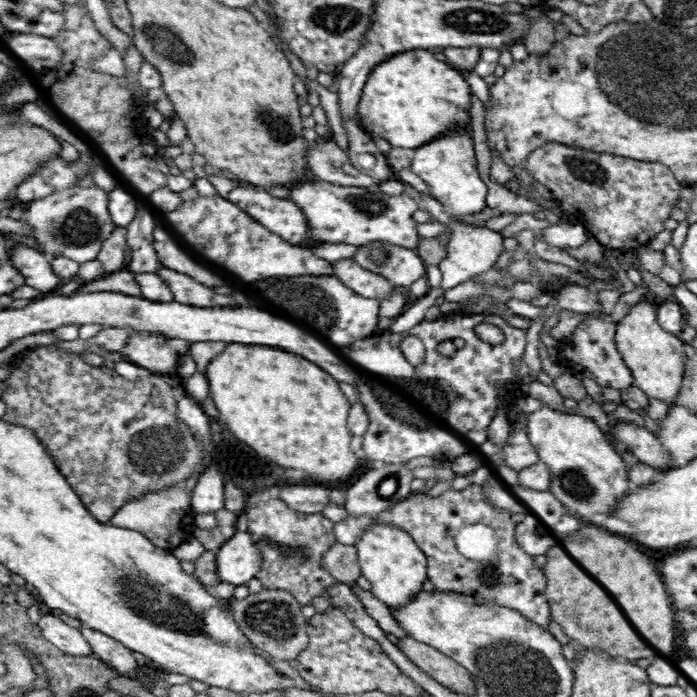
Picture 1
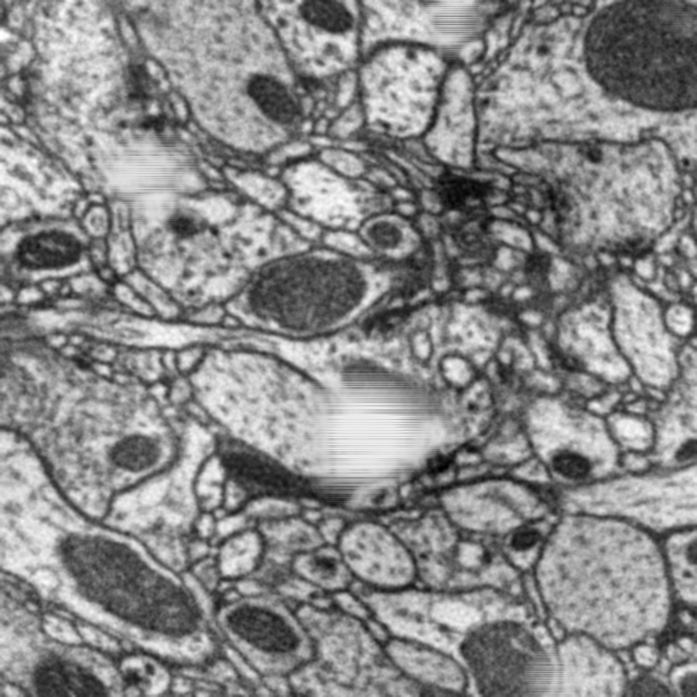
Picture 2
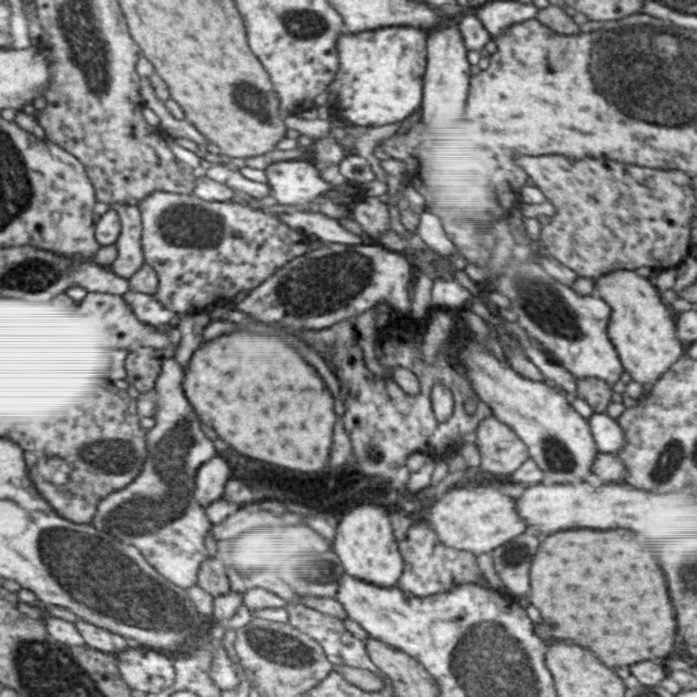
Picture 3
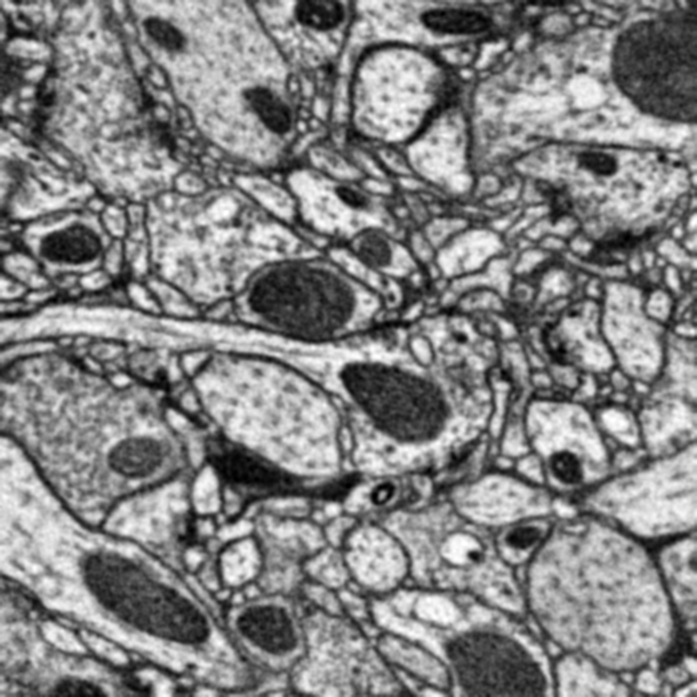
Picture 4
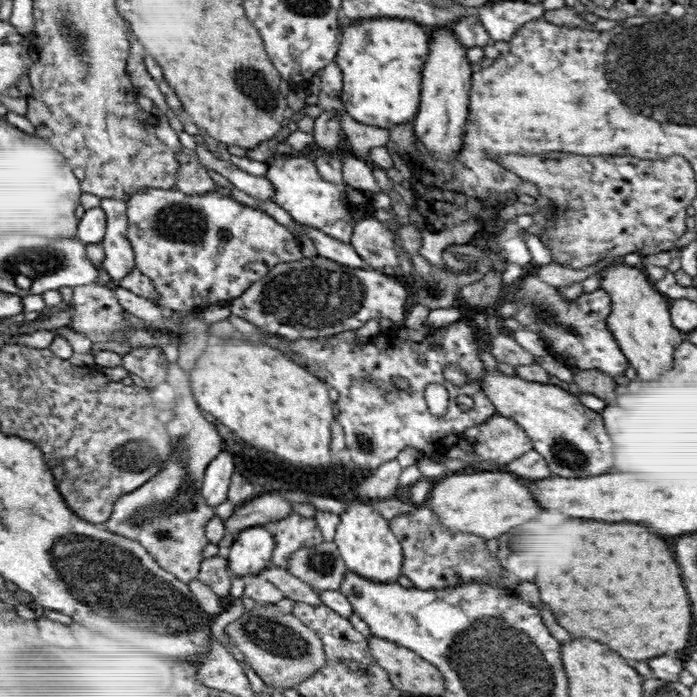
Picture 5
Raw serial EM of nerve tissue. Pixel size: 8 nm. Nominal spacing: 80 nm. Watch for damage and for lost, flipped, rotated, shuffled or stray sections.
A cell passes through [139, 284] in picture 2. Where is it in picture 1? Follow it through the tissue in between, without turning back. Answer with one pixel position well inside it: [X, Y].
[187, 291]

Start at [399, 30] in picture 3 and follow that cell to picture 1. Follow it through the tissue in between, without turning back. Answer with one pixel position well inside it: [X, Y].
[412, 98]

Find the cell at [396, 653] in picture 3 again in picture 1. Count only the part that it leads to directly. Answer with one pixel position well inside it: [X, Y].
[446, 671]

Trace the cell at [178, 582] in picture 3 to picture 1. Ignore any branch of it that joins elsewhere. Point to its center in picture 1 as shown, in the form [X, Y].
[167, 517]

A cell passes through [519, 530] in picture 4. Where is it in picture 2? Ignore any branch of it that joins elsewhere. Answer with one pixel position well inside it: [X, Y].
[522, 547]

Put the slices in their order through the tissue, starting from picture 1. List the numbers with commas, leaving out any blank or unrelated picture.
1, 4, 2, 5, 3

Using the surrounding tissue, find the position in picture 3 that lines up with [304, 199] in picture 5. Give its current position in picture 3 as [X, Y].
[311, 195]

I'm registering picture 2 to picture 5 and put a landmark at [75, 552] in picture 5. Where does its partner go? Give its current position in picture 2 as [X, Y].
[73, 547]

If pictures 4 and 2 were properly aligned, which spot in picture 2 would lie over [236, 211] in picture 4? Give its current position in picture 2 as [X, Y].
[231, 209]

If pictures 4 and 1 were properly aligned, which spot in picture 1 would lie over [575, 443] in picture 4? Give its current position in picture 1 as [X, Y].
[581, 454]

